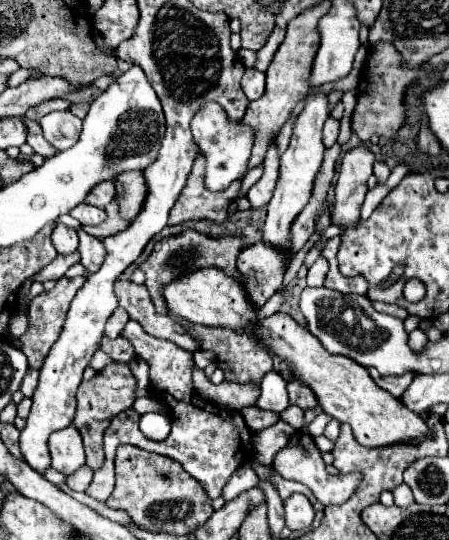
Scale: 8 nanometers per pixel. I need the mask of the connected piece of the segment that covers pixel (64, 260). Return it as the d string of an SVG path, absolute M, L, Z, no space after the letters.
M76 251L76 253L72 253L72 255L58 255L50 265L46 265L46 267L44 267L44 273L34 275L30 281L46 283L46 281L52 281L52 279L60 279L60 277L66 273L66 269L68 269L70 265L78 263L78 261L80 261L78 251Z

